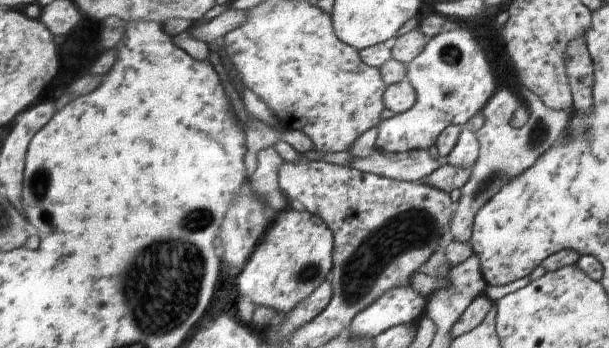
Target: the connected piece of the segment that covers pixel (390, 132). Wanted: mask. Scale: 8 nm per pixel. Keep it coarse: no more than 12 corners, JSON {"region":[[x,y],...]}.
{"region":[[463,28],[408,64],[417,102],[374,149],[428,149],[486,107],[497,80]]}

